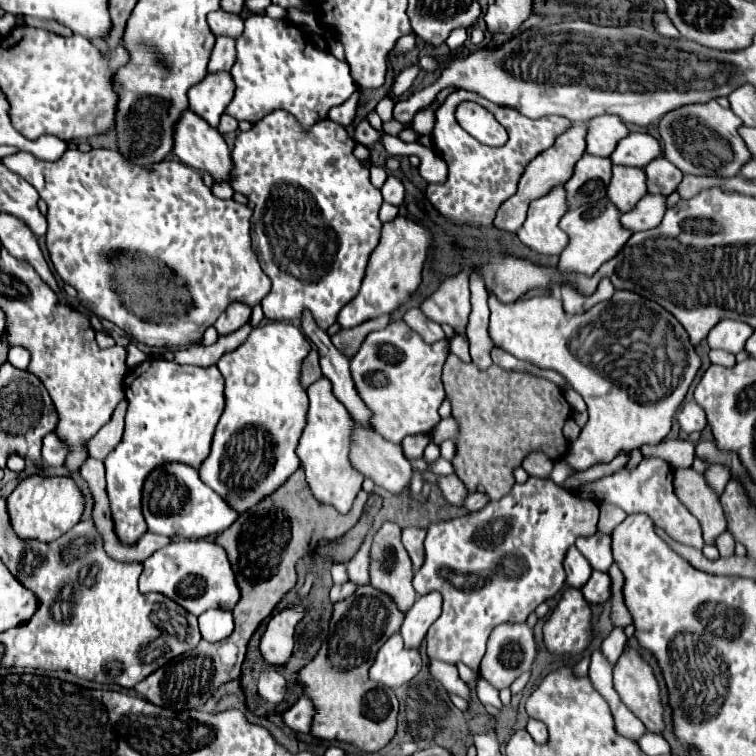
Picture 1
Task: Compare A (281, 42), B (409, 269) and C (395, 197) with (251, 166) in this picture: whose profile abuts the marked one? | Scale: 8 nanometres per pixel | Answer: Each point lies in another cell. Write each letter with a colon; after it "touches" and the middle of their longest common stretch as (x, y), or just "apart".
A: touches (293, 117)
B: touches (363, 274)
C: touches (381, 194)

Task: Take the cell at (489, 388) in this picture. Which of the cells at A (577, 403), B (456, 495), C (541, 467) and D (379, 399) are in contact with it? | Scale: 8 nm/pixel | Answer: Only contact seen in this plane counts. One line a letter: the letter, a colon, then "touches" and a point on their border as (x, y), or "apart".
A: touches (566, 401)
B: touches (462, 482)
C: touches (539, 451)
D: touches (441, 374)

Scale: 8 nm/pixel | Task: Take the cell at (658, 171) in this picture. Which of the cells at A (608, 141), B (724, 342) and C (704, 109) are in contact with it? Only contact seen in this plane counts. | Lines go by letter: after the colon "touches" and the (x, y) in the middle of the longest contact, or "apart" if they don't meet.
A: apart
B: apart
C: touches (672, 163)

